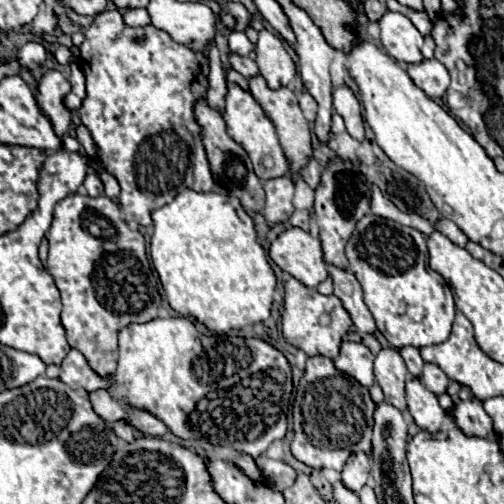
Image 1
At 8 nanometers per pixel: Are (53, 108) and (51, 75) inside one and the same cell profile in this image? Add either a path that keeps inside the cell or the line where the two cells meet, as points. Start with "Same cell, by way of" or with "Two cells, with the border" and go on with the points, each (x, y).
Same cell, by way of (48, 107)

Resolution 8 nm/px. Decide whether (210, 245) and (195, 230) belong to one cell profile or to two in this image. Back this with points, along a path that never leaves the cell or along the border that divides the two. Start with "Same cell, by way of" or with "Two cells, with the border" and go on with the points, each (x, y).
Same cell, by way of (207, 233)

